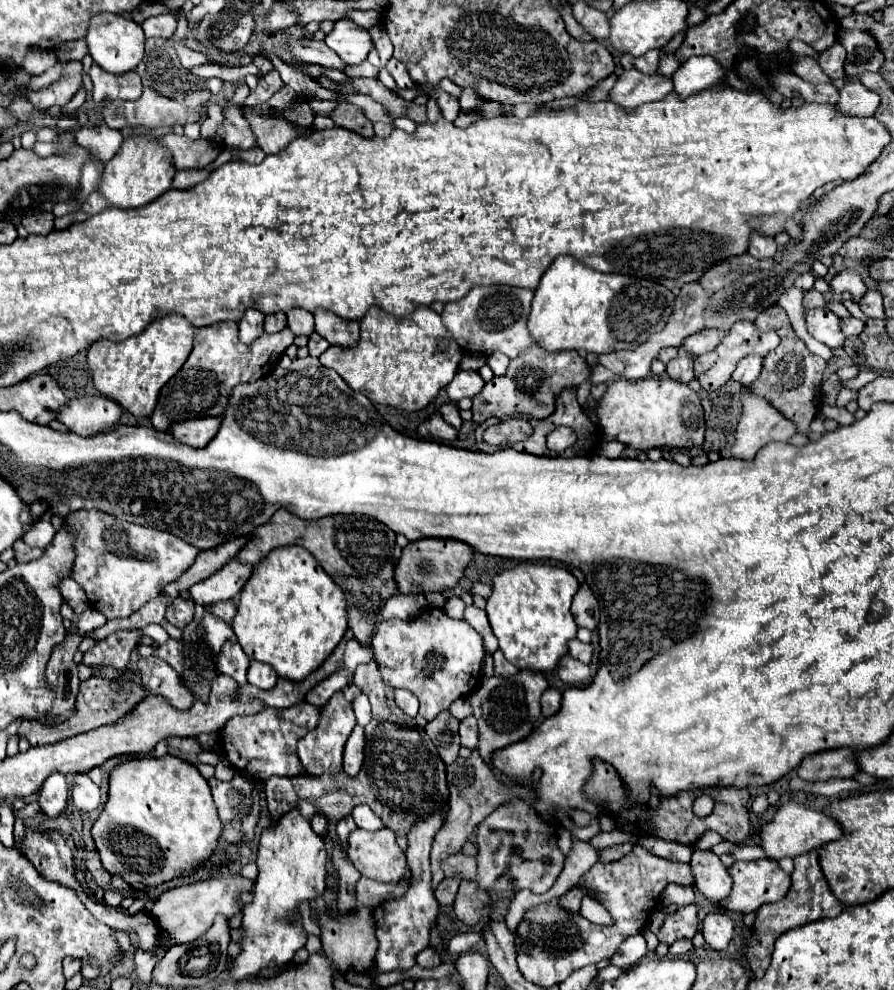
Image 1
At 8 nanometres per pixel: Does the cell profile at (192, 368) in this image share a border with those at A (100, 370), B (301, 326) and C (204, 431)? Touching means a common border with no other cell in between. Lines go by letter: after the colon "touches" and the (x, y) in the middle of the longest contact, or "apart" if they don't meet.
A: touches (176, 373)
B: touches (291, 330)
C: touches (194, 420)

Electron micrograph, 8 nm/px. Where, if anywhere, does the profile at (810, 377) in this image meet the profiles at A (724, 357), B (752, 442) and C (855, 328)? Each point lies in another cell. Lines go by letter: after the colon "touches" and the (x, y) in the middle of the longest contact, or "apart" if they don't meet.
A: touches (766, 329)
B: touches (773, 407)
C: apart

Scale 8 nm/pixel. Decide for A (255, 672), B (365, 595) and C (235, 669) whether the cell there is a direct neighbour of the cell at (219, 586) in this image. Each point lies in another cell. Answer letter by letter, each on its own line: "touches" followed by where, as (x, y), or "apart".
A: apart
B: touches (244, 561)
C: apart

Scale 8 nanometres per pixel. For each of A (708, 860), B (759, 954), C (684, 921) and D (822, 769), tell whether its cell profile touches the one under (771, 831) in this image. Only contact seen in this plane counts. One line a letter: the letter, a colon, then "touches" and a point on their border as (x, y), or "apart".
A: apart
B: touches (805, 852)
C: apart
D: apart

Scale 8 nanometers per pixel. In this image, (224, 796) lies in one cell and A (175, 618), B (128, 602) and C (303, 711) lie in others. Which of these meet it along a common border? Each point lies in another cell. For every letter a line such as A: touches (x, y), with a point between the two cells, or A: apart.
A: apart
B: apart
C: touches (246, 777)

